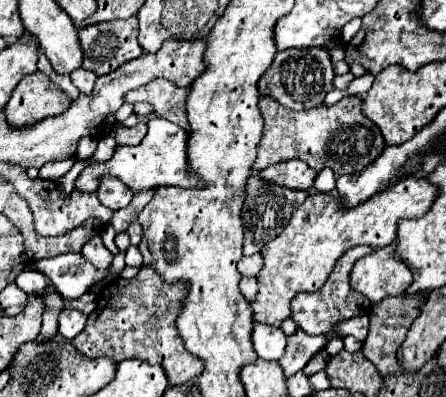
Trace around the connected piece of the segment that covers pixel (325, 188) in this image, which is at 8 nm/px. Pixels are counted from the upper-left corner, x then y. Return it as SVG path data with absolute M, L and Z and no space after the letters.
M325 167L323 171L319 171L317 179L315 179L315 185L313 185L317 191L321 193L329 193L335 189L335 177L333 177L333 171L329 167Z

